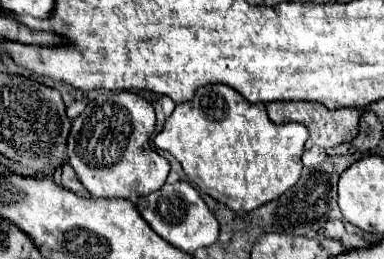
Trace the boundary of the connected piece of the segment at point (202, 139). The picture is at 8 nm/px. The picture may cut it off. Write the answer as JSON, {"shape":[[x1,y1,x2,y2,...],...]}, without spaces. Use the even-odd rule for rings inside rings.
{"shape":[[208,85,200,87,192,101,176,105,162,131,154,137,154,145,170,151,180,161,190,181,198,185,206,195,226,203,232,211,252,211,258,209,258,205,274,201,300,179,300,155,304,151,306,139,308,131,300,123,276,125,270,121,264,105,246,103,246,99,242,99,242,95,238,95,238,91,234,91,232,87]]}

